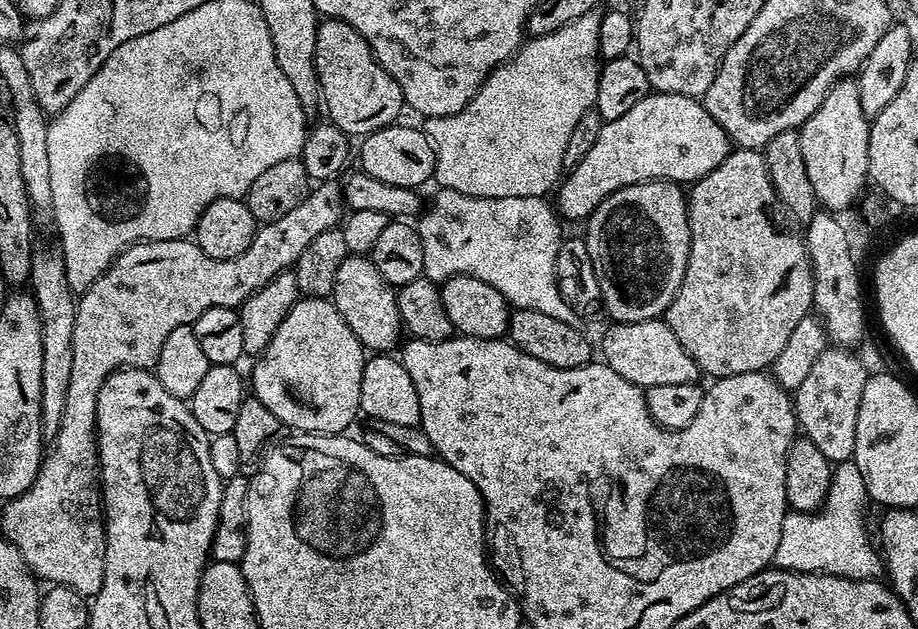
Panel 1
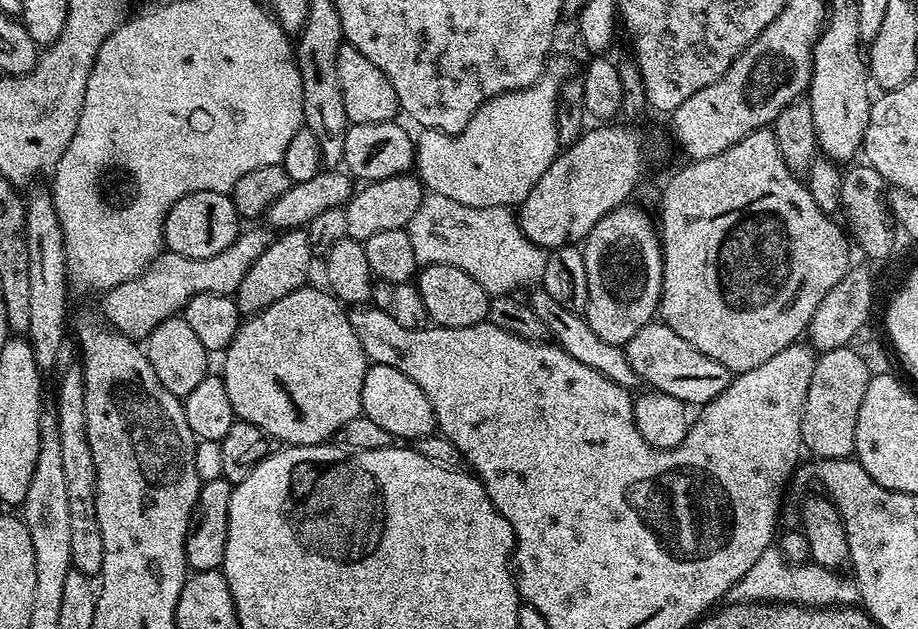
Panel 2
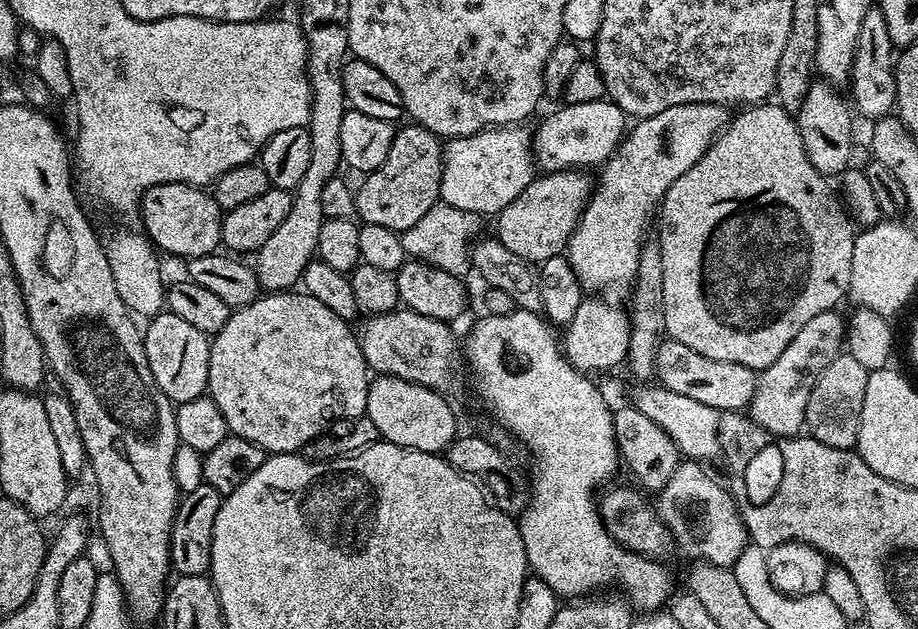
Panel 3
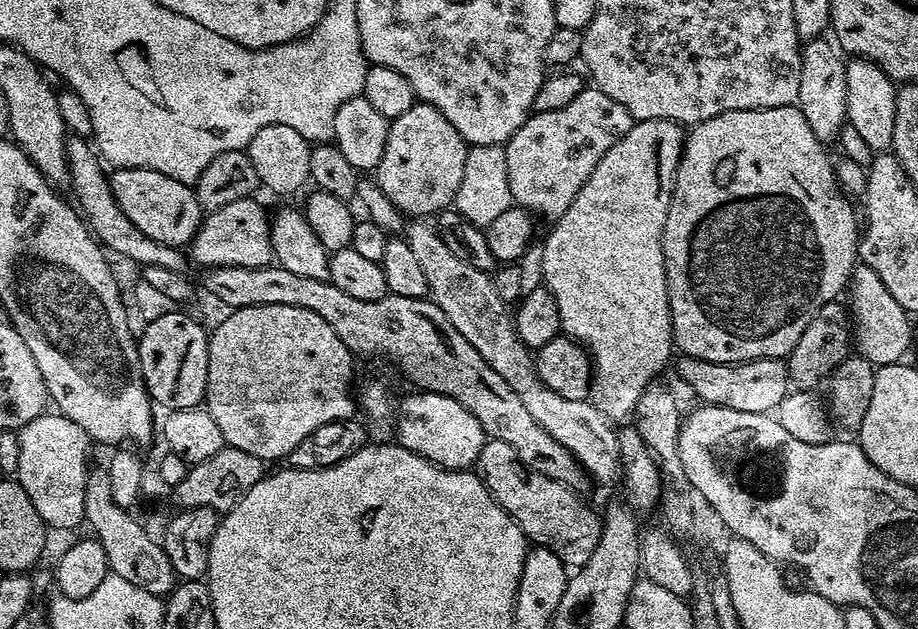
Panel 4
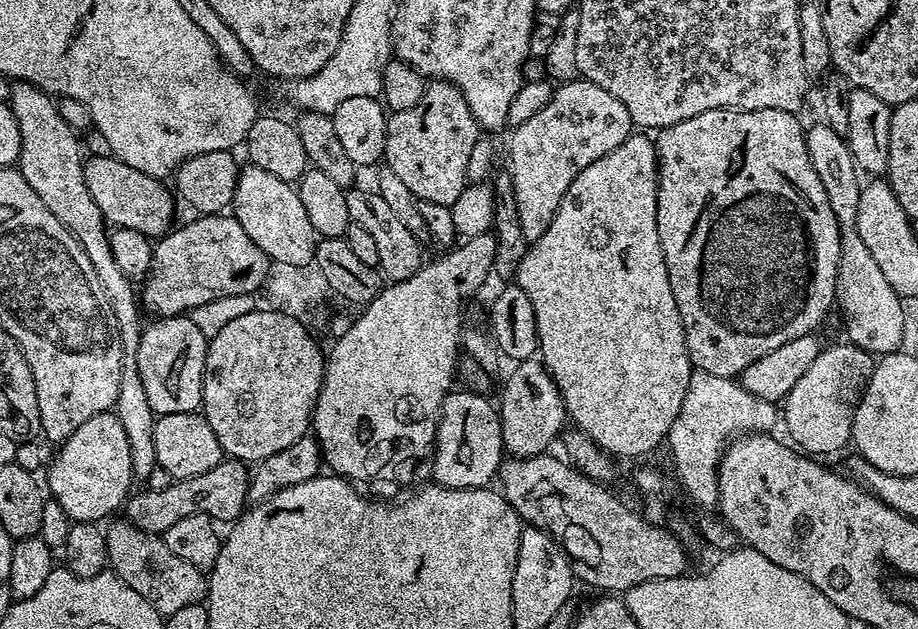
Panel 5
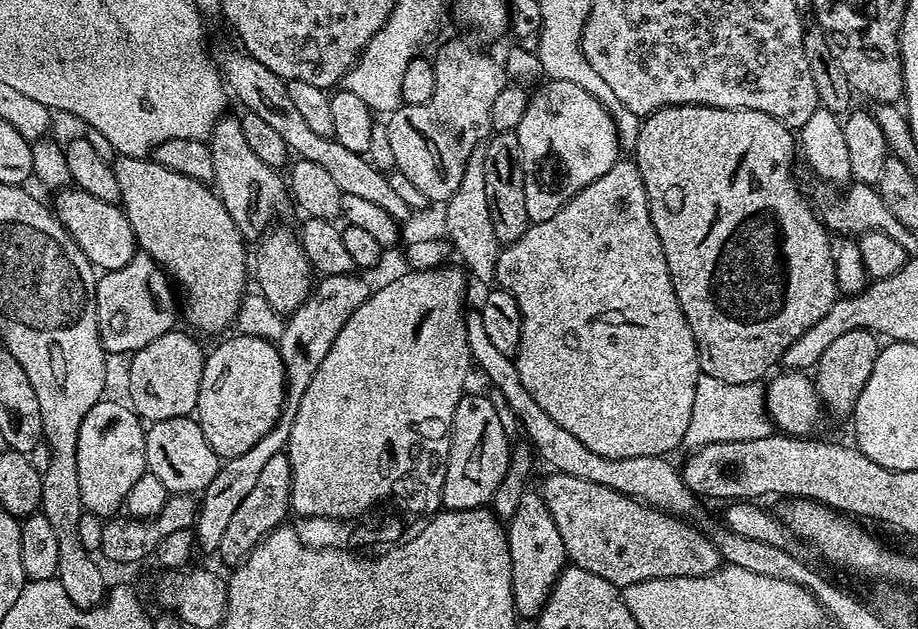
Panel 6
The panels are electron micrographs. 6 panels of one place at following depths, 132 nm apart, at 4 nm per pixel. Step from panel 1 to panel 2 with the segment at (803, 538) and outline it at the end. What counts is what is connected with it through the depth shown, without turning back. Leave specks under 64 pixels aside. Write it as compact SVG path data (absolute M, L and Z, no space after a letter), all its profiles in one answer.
M775 547L767 548L742 574L735 591L740 592L739 599L744 602L779 602L781 604L802 604L805 608L830 608L833 606L852 606L860 599L860 590L851 579L843 580L831 568L820 568L813 562L796 564L793 568L784 568L784 556L776 552Z

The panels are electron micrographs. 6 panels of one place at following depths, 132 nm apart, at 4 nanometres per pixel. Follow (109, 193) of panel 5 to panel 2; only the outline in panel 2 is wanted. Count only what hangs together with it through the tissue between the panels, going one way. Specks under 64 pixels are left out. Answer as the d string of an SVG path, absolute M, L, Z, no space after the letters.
M198 190L170 206L164 219L164 248L186 258L214 258L214 254L222 254L222 250L230 247L241 231L242 218L229 193Z

